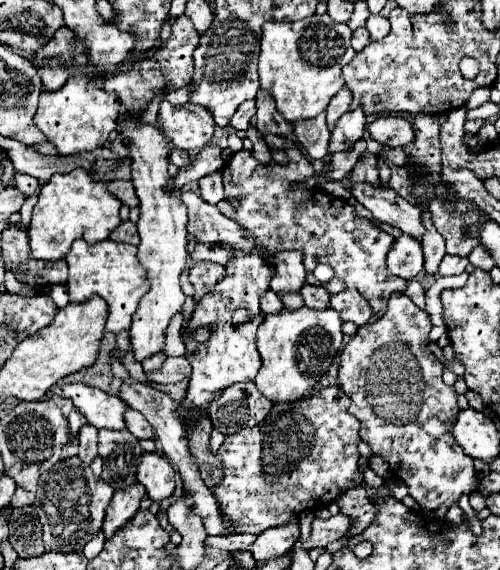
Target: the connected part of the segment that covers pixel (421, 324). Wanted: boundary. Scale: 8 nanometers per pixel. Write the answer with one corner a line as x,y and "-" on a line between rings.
395,293
389,299
387,313
369,325
357,329
351,341
345,345
339,361
339,383
341,389
351,397
349,413
361,421
359,435
375,455
383,457
391,471
407,485
409,495
429,511
439,505
453,505
463,493
473,493
477,487
477,473
473,459
463,453
455,437
451,435
451,425
459,413
457,393
447,387
441,379
443,363
427,349
431,321
425,311
421,311
405,293

